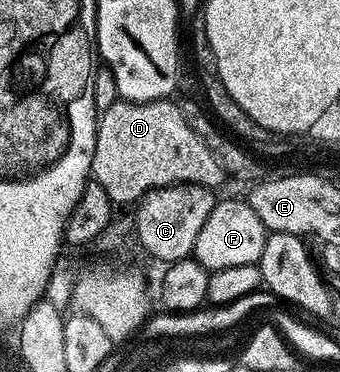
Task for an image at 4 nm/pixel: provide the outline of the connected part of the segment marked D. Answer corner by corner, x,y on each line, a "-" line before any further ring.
119,98
108,110
101,112
90,174
93,183
104,186
104,194
108,194
114,206
137,205
152,190
173,184
199,184
218,190
222,179
228,176
170,98
143,104

